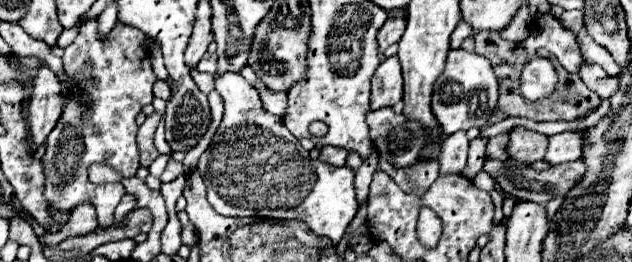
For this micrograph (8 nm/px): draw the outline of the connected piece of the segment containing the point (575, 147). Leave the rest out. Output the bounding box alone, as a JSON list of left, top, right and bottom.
[546,132,582,166]

